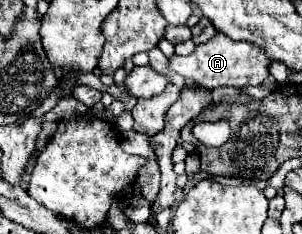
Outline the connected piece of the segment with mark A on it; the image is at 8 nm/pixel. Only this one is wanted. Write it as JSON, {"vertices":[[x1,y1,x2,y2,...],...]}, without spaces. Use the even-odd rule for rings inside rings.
{"vertices":[[217,33,211,41,197,45,191,55,187,57,173,55,173,59,169,61,169,67,173,71,177,71,179,75,183,75,193,83,201,83,207,89,261,85,269,75,269,65,271,65,271,59,265,55,261,47,247,41,233,41,221,33]]}

